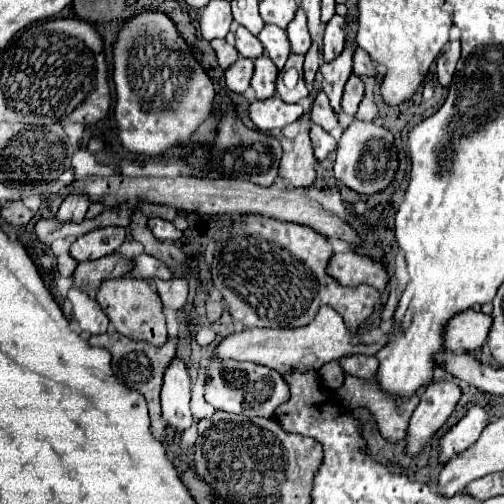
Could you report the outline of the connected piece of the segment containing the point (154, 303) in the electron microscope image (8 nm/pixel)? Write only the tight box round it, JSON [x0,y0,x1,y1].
[97,279,169,347]

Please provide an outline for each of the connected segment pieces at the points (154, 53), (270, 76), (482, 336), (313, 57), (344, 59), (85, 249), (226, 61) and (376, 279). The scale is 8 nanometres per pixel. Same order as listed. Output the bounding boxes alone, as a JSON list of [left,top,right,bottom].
[[113,9,215,157],[251,55,279,99],[445,311,491,355],[303,45,321,85],[321,15,357,113],[69,227,125,261],[211,39,239,69],[329,251,389,291]]

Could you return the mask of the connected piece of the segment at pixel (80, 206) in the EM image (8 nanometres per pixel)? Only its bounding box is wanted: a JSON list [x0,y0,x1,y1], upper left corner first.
[55,195,89,223]

